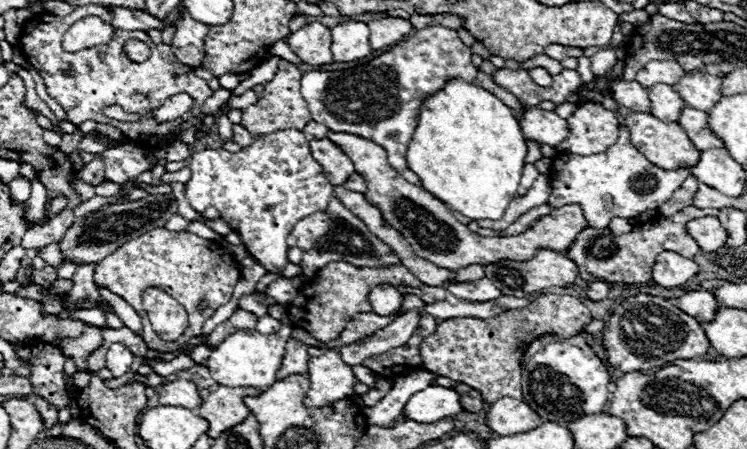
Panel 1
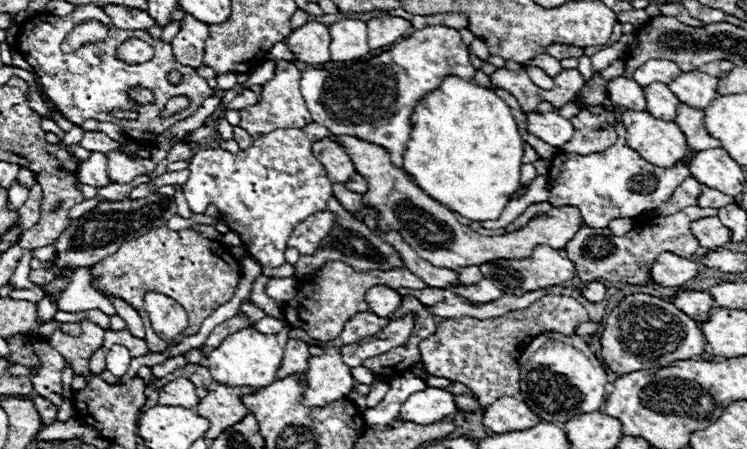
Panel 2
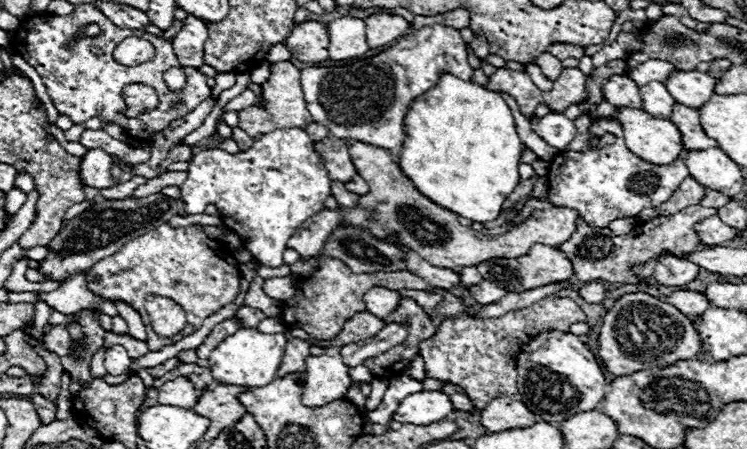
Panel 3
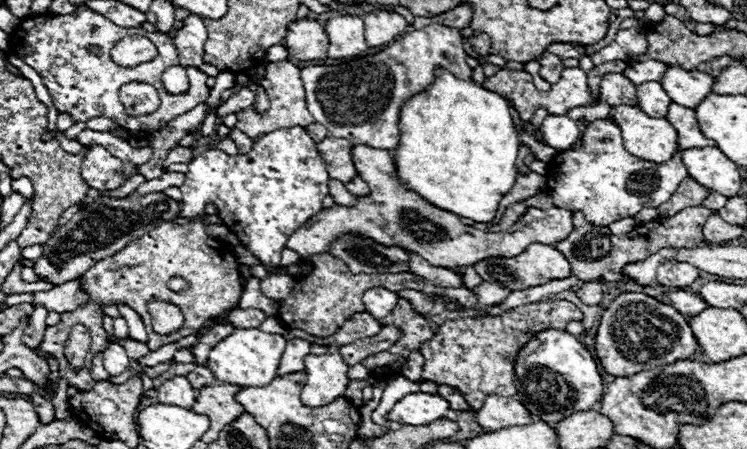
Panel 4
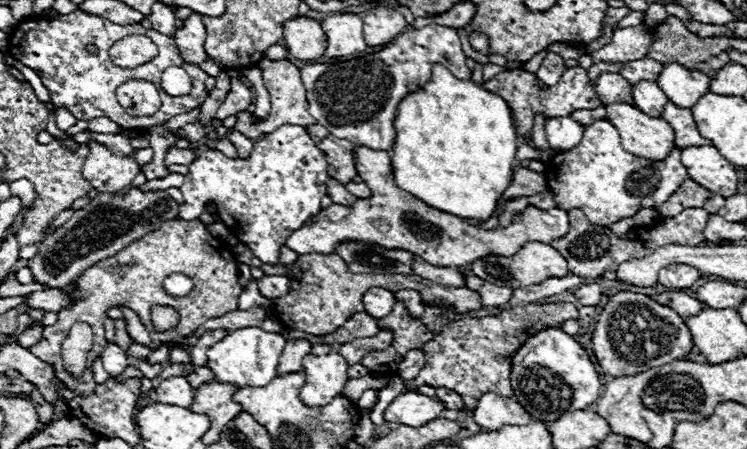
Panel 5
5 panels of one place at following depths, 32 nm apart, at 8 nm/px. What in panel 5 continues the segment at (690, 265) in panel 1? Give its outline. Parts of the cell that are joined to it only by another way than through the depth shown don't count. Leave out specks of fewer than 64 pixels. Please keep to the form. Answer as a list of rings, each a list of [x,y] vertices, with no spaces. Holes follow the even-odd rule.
[[[672,264],[658,274],[658,282],[668,288],[690,288],[698,278],[700,272],[688,264]]]

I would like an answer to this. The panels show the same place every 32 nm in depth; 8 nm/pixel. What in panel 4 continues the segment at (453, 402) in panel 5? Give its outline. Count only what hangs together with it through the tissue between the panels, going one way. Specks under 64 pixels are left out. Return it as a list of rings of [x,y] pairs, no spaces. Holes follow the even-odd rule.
[[[440,386],[440,388],[438,388],[438,394],[440,394],[442,398],[446,398],[446,400],[448,400],[448,404],[450,404],[450,408],[452,408],[452,410],[470,410],[470,408],[468,408],[468,404],[466,404],[466,400],[464,400],[464,396],[462,396],[462,394],[458,394],[454,388]]]

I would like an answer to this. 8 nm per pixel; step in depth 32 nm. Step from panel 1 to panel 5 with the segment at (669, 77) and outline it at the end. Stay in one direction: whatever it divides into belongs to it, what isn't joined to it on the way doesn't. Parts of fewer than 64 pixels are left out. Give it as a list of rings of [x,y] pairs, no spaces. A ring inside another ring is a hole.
[[[642,58],[642,60],[630,60],[624,62],[620,68],[620,76],[628,78],[628,82],[640,82],[640,80],[654,80],[662,70],[662,64],[650,58]]]

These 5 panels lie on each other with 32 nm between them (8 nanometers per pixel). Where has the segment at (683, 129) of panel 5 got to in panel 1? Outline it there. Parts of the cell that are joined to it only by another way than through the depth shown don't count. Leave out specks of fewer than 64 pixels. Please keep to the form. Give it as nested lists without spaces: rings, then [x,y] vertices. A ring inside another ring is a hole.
[[[682,108],[680,112],[680,120],[678,124],[686,130],[690,142],[698,148],[698,150],[710,150],[714,146],[724,146],[720,142],[720,138],[716,138],[712,132],[708,132],[708,120],[706,120],[706,112],[696,110],[696,108]]]

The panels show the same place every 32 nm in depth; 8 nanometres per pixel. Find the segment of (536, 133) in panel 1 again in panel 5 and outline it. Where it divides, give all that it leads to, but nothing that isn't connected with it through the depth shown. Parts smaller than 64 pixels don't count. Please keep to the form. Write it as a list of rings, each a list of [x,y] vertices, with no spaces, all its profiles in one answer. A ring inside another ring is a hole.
[[[552,118],[552,120],[546,120],[544,124],[544,130],[546,130],[546,138],[550,142],[550,146],[558,152],[564,152],[564,150],[572,150],[574,146],[580,144],[582,136],[584,136],[584,128],[572,120],[572,118]]]

